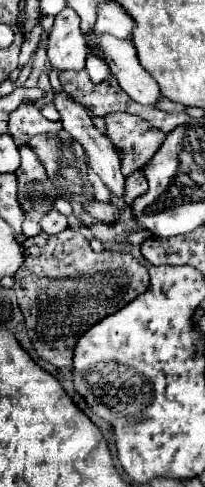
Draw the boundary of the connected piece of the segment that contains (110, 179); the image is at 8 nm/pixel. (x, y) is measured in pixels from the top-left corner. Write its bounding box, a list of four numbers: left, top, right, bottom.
[53,93,125,197]

